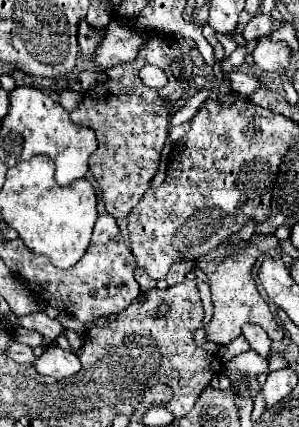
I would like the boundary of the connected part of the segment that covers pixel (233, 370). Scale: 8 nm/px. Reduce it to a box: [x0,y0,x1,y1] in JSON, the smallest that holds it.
[224,350,268,388]

